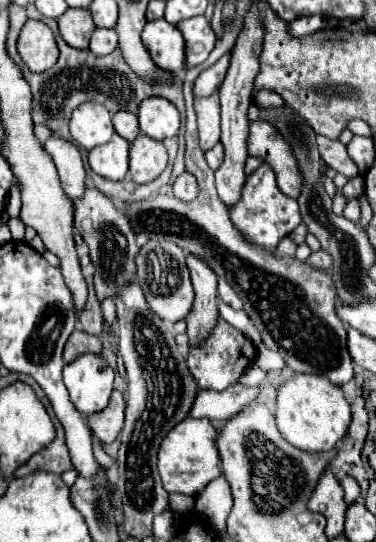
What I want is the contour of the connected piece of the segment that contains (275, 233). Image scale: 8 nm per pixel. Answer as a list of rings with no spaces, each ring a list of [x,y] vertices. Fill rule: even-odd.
[[[265,163],[255,173],[247,175],[245,185],[241,189],[241,199],[229,207],[229,217],[231,217],[231,223],[235,225],[235,229],[249,243],[255,243],[257,247],[261,247],[269,253],[275,251],[279,241],[283,237],[287,237],[301,223],[301,213],[299,213],[297,201],[281,193],[281,189],[277,187],[275,171],[271,169],[271,165],[265,165]]]

